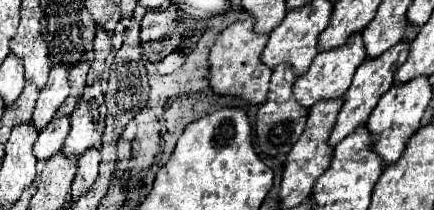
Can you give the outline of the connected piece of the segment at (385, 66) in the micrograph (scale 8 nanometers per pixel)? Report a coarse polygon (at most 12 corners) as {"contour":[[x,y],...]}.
{"contour":[[409,41],[393,45],[357,67],[329,143],[365,123],[395,71]]}

